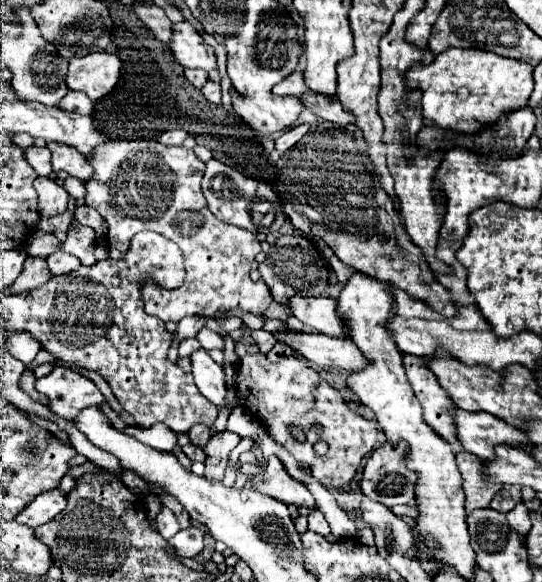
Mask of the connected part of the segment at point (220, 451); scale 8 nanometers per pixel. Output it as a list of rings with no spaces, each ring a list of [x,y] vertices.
[[[213,429],[211,439],[205,445],[207,451],[207,459],[205,459],[205,475],[211,475],[211,479],[223,479],[225,475],[225,465],[227,465],[227,457],[231,453],[231,449],[235,449],[239,445],[241,437],[235,433],[217,433]]]

